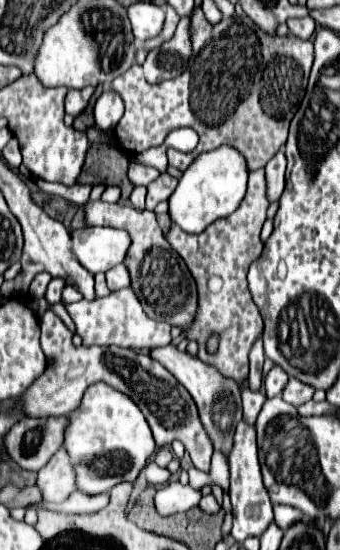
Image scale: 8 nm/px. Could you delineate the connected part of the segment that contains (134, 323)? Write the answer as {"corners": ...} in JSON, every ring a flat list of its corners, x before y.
{"corners":[[121,289,111,293,109,297,95,301,79,301,65,305,71,319,77,325,77,333,83,337,83,345,117,345,129,349,155,349,171,343,171,325,153,321,145,315,137,295,133,289]]}

